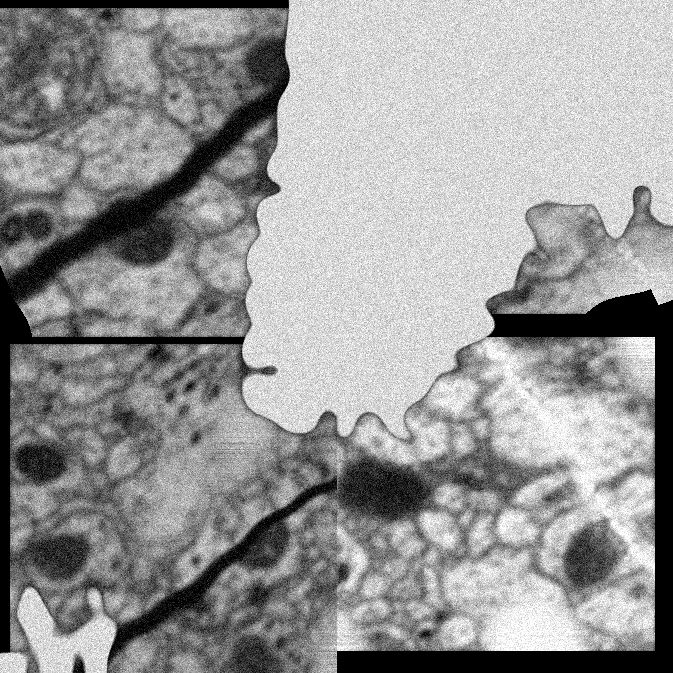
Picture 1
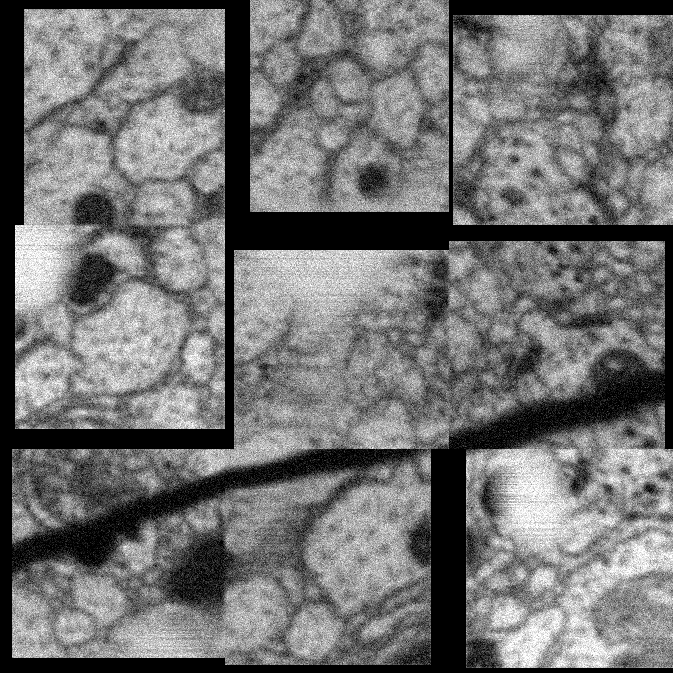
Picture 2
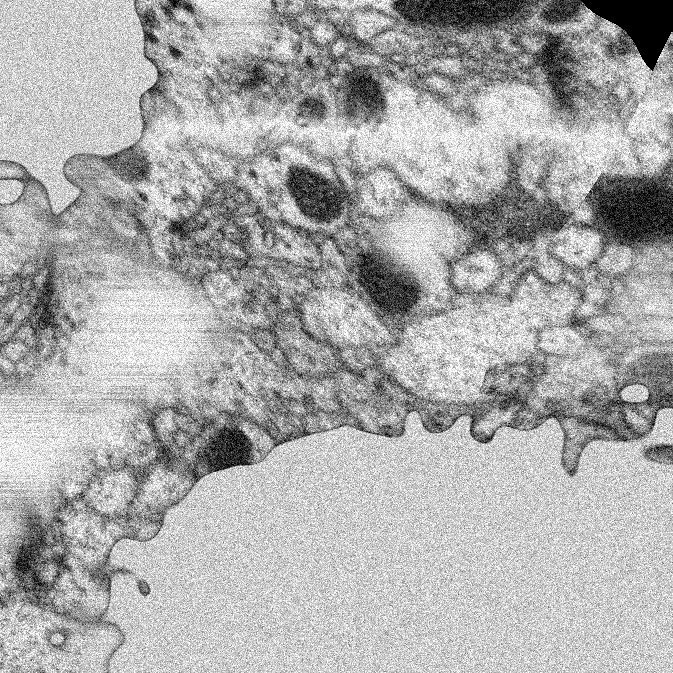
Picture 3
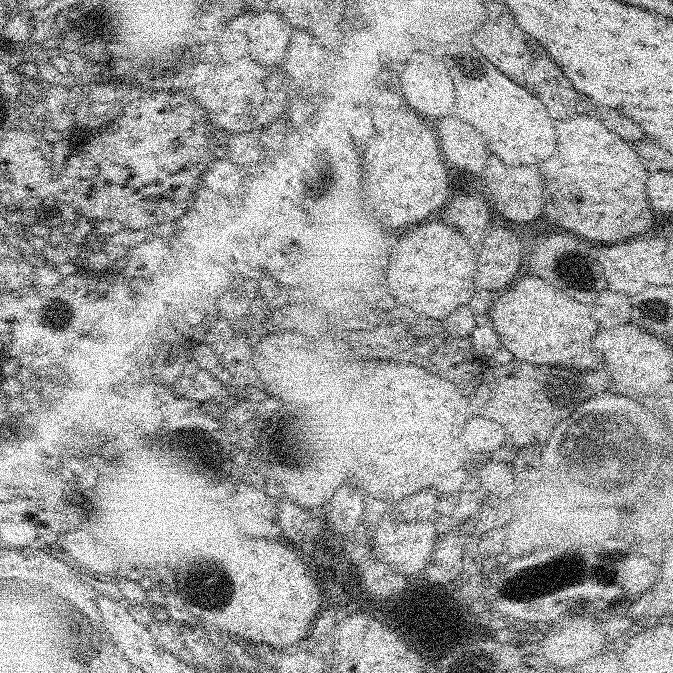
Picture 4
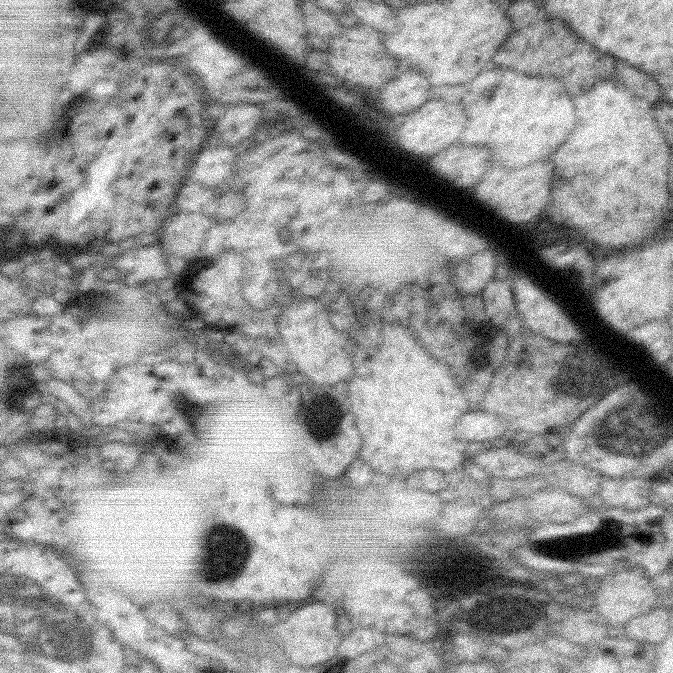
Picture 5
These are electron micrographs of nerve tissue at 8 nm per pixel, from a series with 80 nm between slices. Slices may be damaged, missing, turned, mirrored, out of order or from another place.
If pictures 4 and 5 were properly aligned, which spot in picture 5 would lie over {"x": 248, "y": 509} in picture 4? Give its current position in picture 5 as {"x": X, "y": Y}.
{"x": 280, "y": 481}

